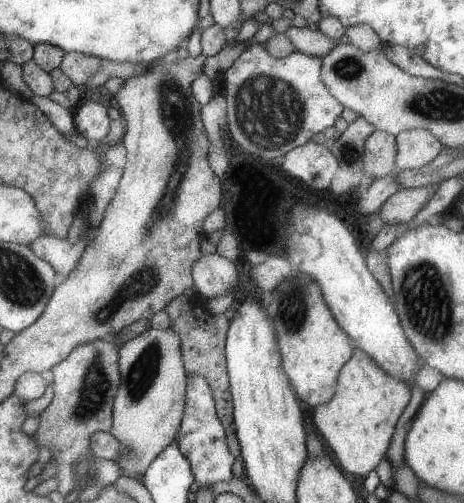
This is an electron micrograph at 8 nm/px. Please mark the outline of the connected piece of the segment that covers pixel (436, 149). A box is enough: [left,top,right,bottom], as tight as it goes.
[395,129,444,171]

